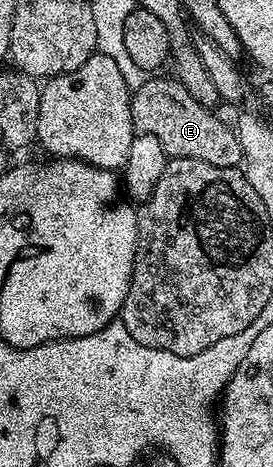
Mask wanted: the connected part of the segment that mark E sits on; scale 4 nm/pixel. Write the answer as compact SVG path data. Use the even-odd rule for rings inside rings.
M150 77L132 91L132 123L137 132L162 141L162 149L174 159L197 159L206 165L240 167L244 162L240 138L215 115L215 110L199 103L175 78Z

